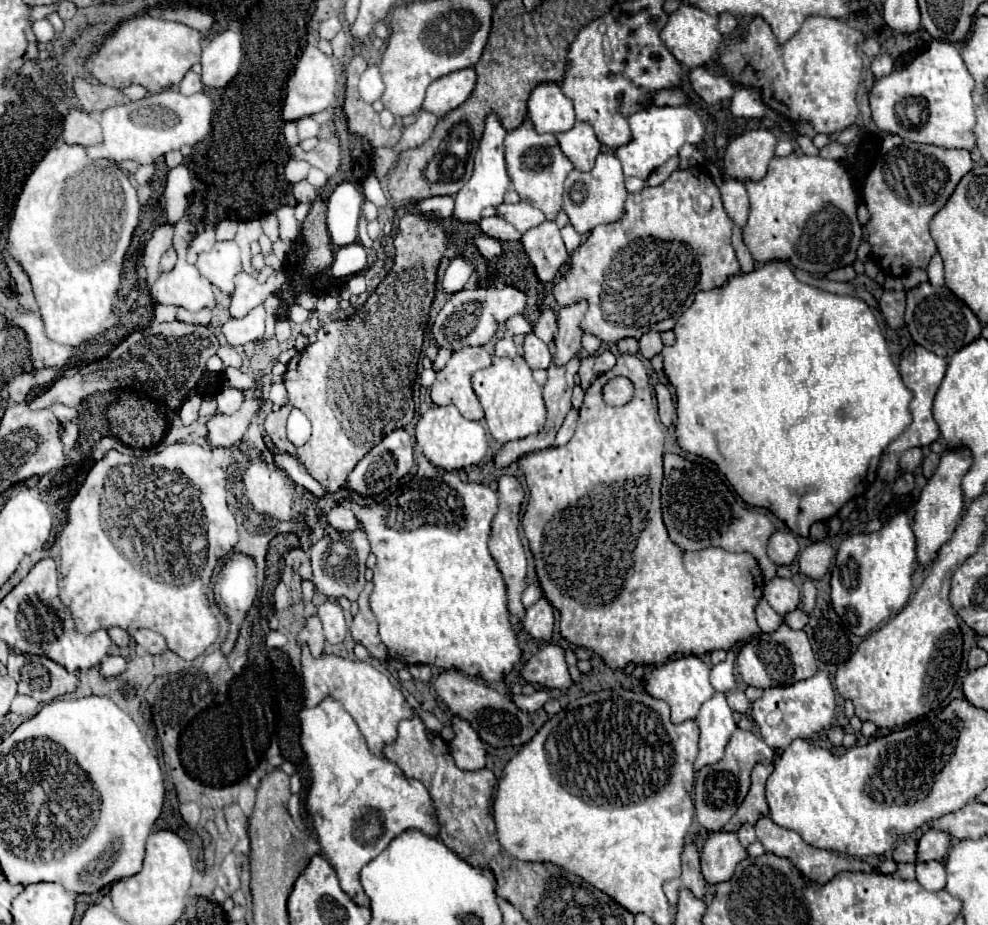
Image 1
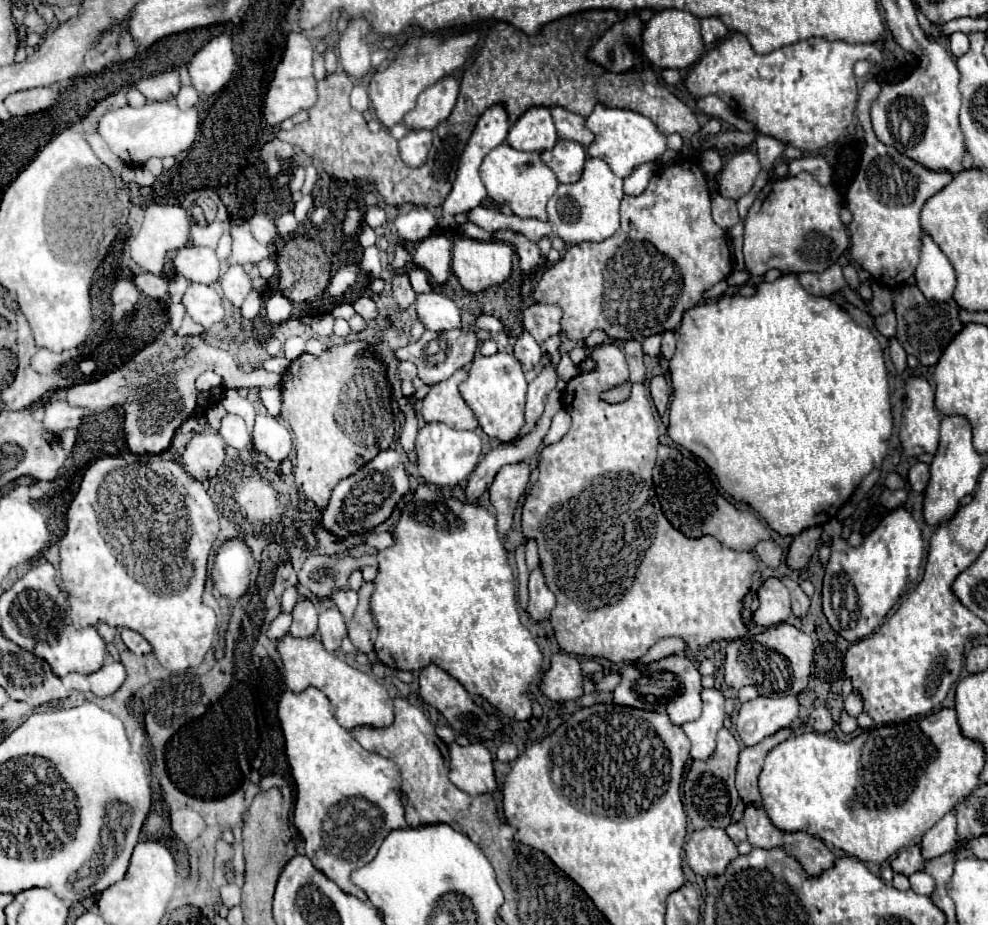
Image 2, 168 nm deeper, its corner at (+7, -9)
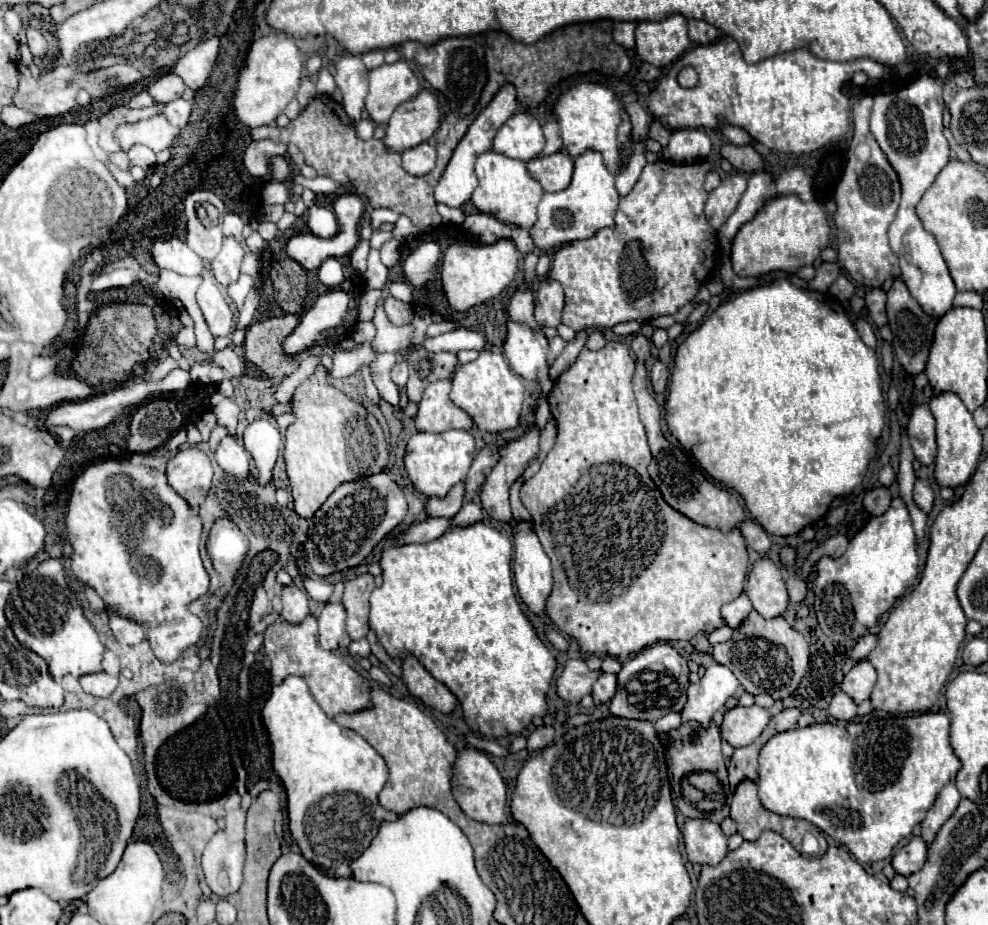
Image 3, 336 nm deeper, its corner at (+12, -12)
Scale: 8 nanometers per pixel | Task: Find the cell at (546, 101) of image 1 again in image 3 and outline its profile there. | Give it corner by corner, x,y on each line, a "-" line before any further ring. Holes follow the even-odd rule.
514,114
494,138
492,150
514,160
528,162
540,156
544,148
544,134
540,122
530,114

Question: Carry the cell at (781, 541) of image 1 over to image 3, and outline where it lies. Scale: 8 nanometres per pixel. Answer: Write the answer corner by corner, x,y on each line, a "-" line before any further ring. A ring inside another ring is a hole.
746,520
740,526
740,532
750,548
754,548
758,554
766,554
770,548
770,536
768,532
756,522
756,520

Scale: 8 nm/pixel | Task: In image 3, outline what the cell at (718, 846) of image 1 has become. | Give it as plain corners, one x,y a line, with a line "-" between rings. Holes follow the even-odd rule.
686,820
684,824
684,846
688,860
694,864
718,864
728,852
728,840
712,820

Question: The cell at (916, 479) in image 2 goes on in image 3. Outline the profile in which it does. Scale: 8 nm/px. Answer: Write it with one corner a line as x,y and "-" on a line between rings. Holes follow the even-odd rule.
916,480
916,484
914,484
914,504
926,514
932,512
932,508
934,508
934,490
932,490
928,480

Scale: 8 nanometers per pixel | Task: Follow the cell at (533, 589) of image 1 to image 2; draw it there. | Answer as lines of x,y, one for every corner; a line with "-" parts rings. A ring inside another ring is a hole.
527,541
527,549
525,549
525,561
529,571
533,571
539,565
539,557
537,557
537,545
535,541

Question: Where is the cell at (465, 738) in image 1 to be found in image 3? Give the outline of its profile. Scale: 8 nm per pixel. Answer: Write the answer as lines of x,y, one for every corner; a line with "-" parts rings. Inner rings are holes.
462,750
458,756
458,762
454,766
454,784
452,792
460,804
460,808
474,820
486,822
486,824
506,824
506,784
498,772
498,768
492,764
492,760
478,752
478,750

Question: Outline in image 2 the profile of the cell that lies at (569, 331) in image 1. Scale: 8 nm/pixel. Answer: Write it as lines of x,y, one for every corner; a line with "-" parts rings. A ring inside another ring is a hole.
549,361
541,373
529,383
529,393
527,393
527,407
525,407
525,427
521,429
521,435
527,433
539,419
539,415
543,413
543,407
545,407
545,401
547,401
547,395
549,391
553,391
557,385
557,369
553,365
553,361

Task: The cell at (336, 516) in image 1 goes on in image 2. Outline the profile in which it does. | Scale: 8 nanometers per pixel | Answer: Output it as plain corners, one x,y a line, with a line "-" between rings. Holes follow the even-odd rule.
369,531
369,533
363,535
363,537
365,537
365,545
369,545
369,547
373,547
373,549
377,549
377,551
381,551
381,549
385,549
385,547
389,547
389,545
393,543
389,531
387,531
387,533

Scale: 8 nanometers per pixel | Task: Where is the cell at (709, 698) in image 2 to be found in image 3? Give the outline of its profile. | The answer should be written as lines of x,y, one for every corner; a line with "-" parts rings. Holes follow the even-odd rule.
712,664
704,676
688,686
688,702
682,710
682,720
694,718
704,728
712,720
716,710
724,708
724,702
740,688
738,678
724,664

